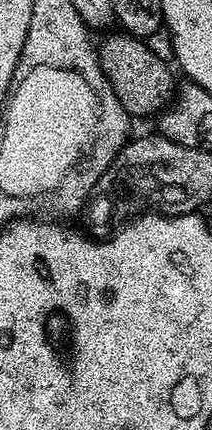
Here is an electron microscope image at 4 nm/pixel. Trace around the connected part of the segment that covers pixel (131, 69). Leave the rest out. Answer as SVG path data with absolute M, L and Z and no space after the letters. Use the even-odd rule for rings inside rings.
M111 31L106 34L107 37L98 46L99 66L105 75L105 79L109 79L109 83L113 87L113 91L117 95L117 99L121 103L121 107L126 111L128 118L135 117L151 117L154 118L161 110L165 109L169 100L173 95L173 85L171 89L171 73L167 70L167 65L147 46L146 40L140 39L126 31Z

